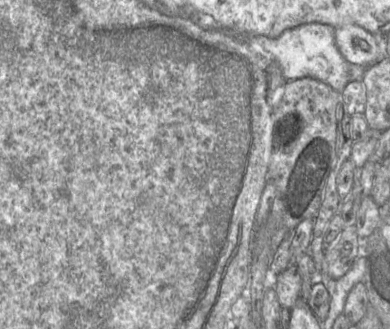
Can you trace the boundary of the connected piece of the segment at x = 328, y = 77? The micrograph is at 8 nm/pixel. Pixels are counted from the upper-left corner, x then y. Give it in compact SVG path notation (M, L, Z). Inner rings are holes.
M308 23L285 30L276 38L261 39L259 44L278 62L286 81L309 77L342 93L352 80L352 66L339 52L334 38L335 27L324 23Z

